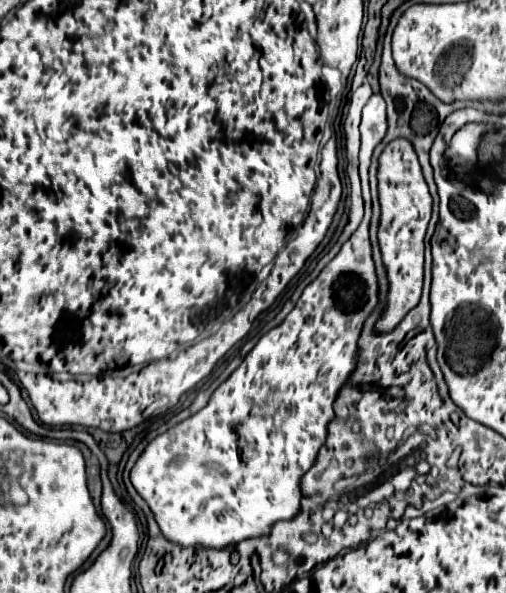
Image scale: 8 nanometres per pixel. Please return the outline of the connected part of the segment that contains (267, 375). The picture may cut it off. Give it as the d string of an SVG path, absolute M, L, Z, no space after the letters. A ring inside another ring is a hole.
M371 95L361 117L361 153L359 173L365 199L365 215L355 233L343 243L339 253L327 263L319 277L305 287L301 299L279 327L267 331L247 353L243 363L223 381L211 395L209 403L177 423L169 431L157 435L139 455L129 477L137 493L147 501L161 533L179 547L227 549L245 539L269 535L273 523L293 519L301 511L301 477L317 461L317 453L327 439L327 425L335 417L335 399L341 387L357 369L357 341L363 323L377 307L377 273L371 257L369 219L369 161L375 145L387 133L385 101Z

